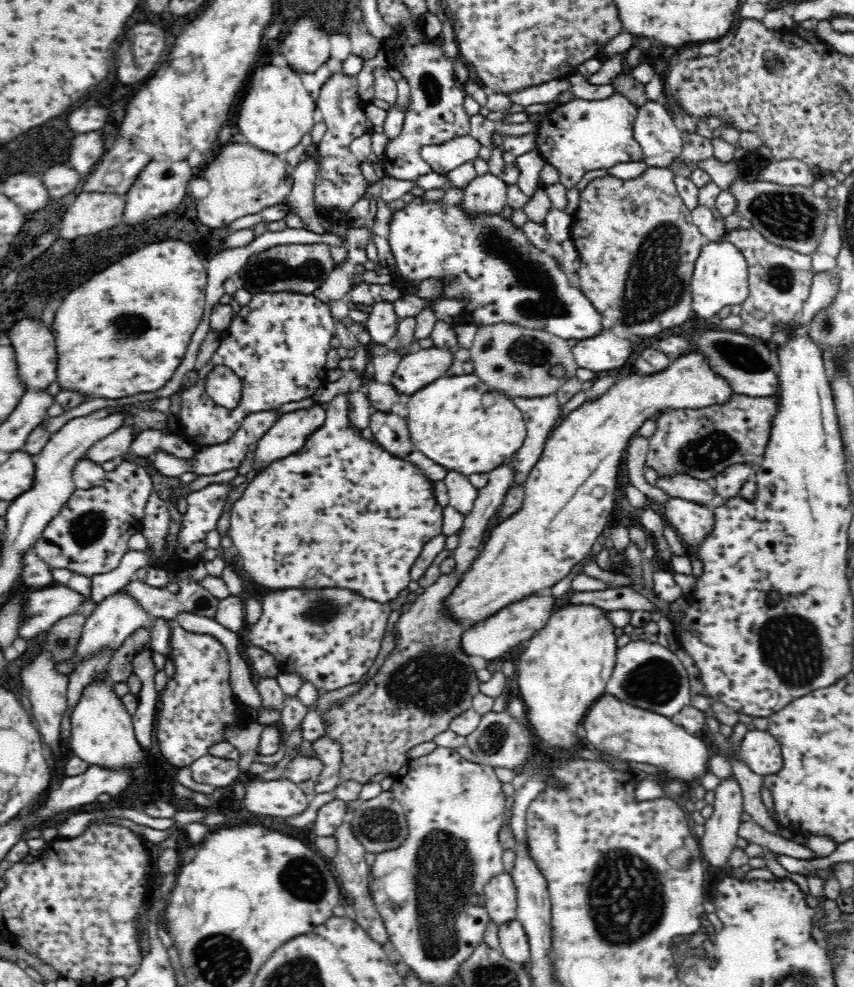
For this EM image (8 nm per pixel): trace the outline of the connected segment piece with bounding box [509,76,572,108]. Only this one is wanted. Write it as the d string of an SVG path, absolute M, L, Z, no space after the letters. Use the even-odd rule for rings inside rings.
M568 76L563 78L554 78L550 82L544 82L540 86L534 86L534 88L526 88L518 94L509 95L513 104L522 105L528 107L536 104L548 104L556 101L556 99L564 92L570 91L572 82L568 79Z

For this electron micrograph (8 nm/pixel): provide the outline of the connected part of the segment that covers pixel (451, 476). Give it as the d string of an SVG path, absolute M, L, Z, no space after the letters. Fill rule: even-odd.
M449 471L443 480L449 492L449 505L464 515L472 510L479 488L465 474Z

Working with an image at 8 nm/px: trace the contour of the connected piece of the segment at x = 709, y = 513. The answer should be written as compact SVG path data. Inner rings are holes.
M671 497L663 507L664 518L686 544L695 552L710 536L716 524L713 509L701 504Z

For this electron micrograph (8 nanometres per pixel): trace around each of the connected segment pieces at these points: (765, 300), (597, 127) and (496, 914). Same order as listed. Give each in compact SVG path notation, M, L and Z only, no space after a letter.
M753 227L726 231L716 242L723 241L732 244L745 256L748 267L749 293L741 304L739 316L743 323L739 332L762 342L777 337L777 332L802 310L808 298L814 274L810 256L771 244Z
M619 93L604 100L576 98L560 105L538 126L537 149L546 164L560 172L560 183L568 190L580 182L587 172L611 169L619 164L643 161L643 150L635 140L633 125L638 108Z
M502 872L486 884L485 907L498 927L517 918L517 890L510 874Z

